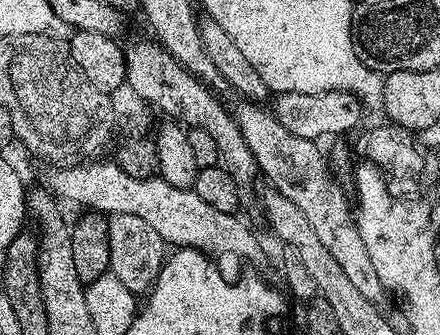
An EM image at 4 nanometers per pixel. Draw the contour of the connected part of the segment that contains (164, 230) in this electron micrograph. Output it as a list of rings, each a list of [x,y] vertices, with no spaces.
[[[78,161],[54,170],[57,172],[47,182],[48,190],[62,200],[70,199],[78,203],[81,209],[92,209],[106,216],[132,213],[147,221],[147,225],[151,225],[151,229],[155,229],[155,233],[159,233],[166,244],[177,249],[193,247],[208,255],[222,277],[230,281],[238,278],[237,270],[244,259],[257,259],[260,256],[260,247],[256,243],[257,233],[251,231],[238,214],[219,213],[219,209],[204,203],[192,189],[176,187],[160,177],[127,177],[116,161],[93,162],[97,161]]]

